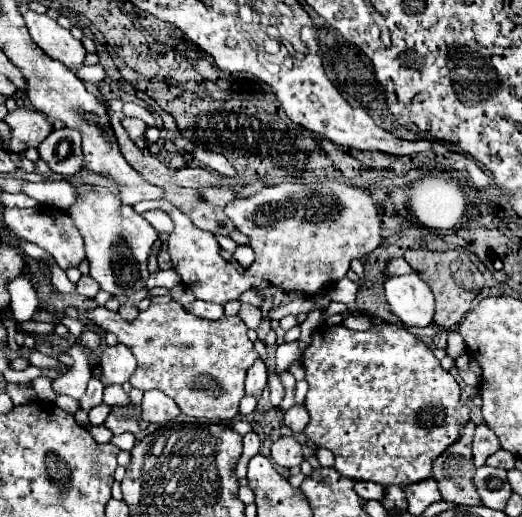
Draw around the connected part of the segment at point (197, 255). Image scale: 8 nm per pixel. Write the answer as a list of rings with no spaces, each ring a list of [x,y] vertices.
[[[323,180],[319,184],[277,184],[259,190],[257,194],[249,198],[239,198],[226,205],[224,212],[228,218],[233,220],[237,230],[247,234],[250,239],[250,245],[255,253],[255,261],[251,268],[239,270],[231,262],[225,262],[221,256],[221,246],[211,232],[199,230],[181,210],[177,210],[171,202],[167,200],[155,200],[155,202],[141,202],[133,206],[135,212],[143,214],[147,210],[163,210],[171,216],[175,230],[169,234],[167,246],[171,254],[171,264],[173,270],[181,276],[183,282],[191,282],[191,292],[197,294],[199,300],[209,300],[215,304],[225,304],[233,300],[233,296],[241,296],[247,288],[259,290],[263,298],[273,296],[273,304],[283,304],[293,298],[307,298],[313,296],[321,290],[329,290],[337,280],[345,276],[349,270],[349,264],[353,258],[363,258],[369,252],[373,252],[381,244],[381,216],[377,204],[361,190],[353,188],[349,184],[341,184],[335,180]]]

